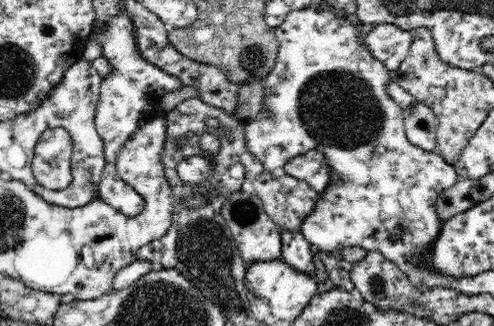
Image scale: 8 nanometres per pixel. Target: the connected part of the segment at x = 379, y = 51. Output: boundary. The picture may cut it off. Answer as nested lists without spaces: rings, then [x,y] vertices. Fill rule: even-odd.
[[[376,25],[362,43],[389,72],[394,73],[408,55],[412,39],[412,33],[396,25]]]

